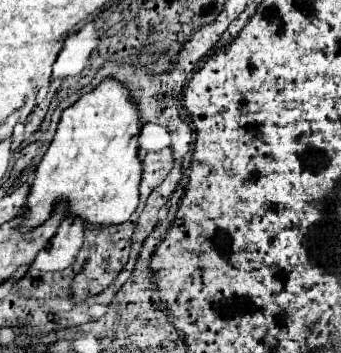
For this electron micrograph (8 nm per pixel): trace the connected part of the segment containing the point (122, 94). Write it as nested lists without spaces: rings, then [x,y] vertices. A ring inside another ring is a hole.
[[[106,77],[98,87],[90,93],[82,95],[74,105],[62,111],[56,135],[42,157],[36,179],[32,183],[26,213],[24,213],[24,231],[40,225],[50,217],[52,207],[58,201],[68,201],[68,213],[82,217],[90,225],[118,225],[130,219],[134,209],[138,207],[138,185],[142,179],[142,159],[138,151],[140,137],[140,109],[136,99],[130,95],[126,83],[116,77]]]

